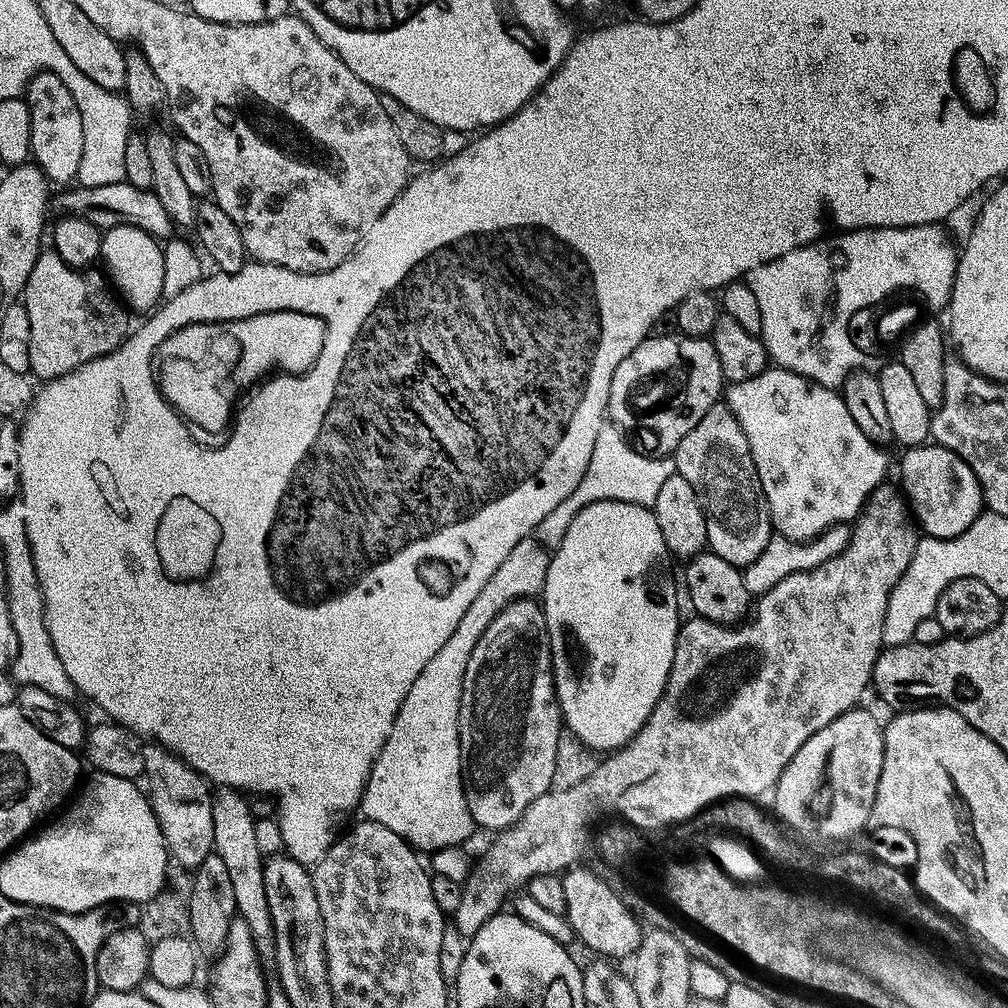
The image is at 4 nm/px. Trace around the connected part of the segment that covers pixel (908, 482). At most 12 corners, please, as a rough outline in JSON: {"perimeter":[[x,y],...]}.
{"perimeter":[[935,442],[903,452],[921,531],[946,542],[983,511],[977,476]]}

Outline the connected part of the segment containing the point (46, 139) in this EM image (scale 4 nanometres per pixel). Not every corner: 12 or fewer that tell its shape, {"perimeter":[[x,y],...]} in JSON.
{"perimeter":[[57,75],[24,91],[31,155],[51,181],[75,179],[77,102]]}

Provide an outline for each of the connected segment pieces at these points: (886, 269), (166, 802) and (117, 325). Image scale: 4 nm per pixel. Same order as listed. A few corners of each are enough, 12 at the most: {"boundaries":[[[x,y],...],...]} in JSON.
{"boundaries":[[[940,224],[856,228],[750,270],[769,361],[839,389],[848,316],[892,284],[947,309]],[[155,742],[146,795],[168,855],[187,870],[213,855],[209,781]],[[41,251],[22,293],[40,382],[110,354],[130,312]]]}

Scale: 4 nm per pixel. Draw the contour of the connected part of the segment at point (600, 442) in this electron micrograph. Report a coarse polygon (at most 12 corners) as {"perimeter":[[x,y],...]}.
{"perimeter":[[605,426],[590,466],[534,539],[559,548],[594,502],[650,506],[676,473],[673,457],[647,456]]}

